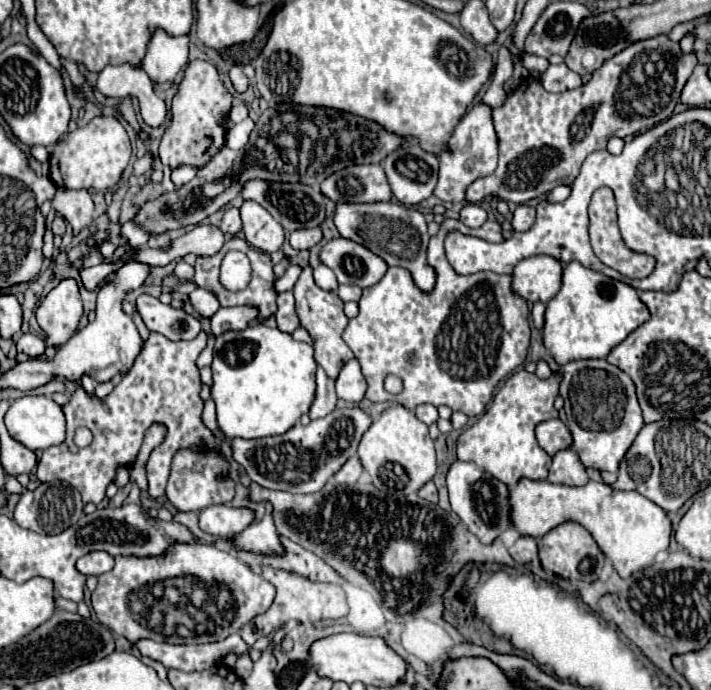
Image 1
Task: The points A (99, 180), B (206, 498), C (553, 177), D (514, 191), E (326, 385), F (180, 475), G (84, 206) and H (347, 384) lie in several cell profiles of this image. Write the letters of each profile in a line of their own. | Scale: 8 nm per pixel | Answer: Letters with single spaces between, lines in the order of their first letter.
A
B F
C D
E
G
H

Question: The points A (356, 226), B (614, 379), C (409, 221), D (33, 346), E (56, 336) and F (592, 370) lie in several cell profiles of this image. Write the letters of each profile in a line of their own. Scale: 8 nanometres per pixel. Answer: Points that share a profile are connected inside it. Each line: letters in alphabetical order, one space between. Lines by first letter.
A C
B F
D
E

